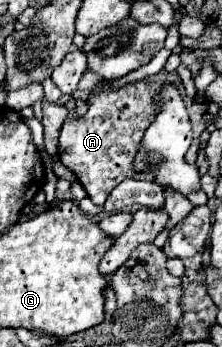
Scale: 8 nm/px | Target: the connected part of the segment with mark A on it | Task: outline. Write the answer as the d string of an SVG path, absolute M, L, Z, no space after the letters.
M159 71L157 75L151 75L143 81L129 83L121 87L119 91L107 93L101 91L101 83L95 85L95 95L91 95L91 103L87 107L87 113L81 119L65 121L61 129L61 151L59 159L61 163L77 175L77 181L87 191L89 199L95 205L103 205L109 197L109 175L111 169L125 169L127 153L135 153L141 141L143 131L153 119L153 93L165 83L165 81L177 81L177 73Z

